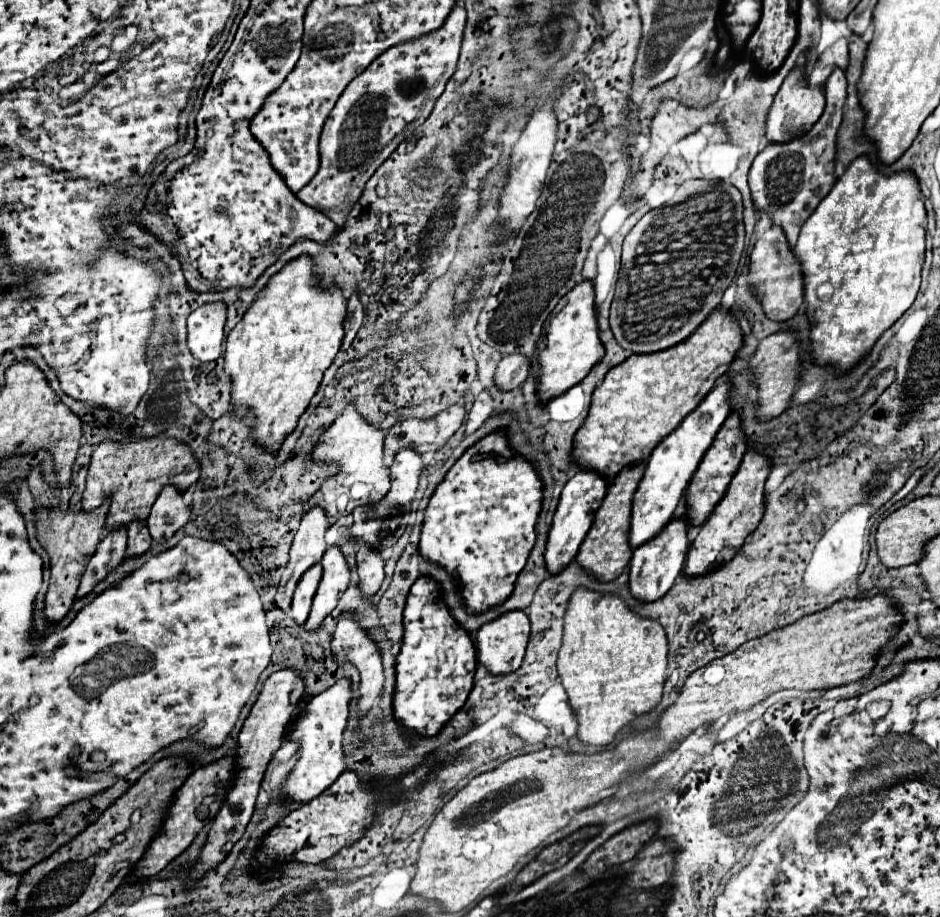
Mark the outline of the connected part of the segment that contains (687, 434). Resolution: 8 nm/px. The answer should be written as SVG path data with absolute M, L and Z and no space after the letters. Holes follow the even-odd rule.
M724 378L702 402L700 406L690 412L682 424L670 432L650 454L650 460L646 462L646 472L638 484L638 490L634 494L634 502L632 502L632 526L630 526L630 544L632 548L638 548L640 544L648 542L650 538L654 538L674 516L678 502L684 494L684 490L688 488L702 456L706 454L706 450L710 448L710 444L714 442L714 436L718 434L720 426L724 424L728 412L730 412L730 392L732 392L732 382L728 378ZM702 414L710 414L710 418L706 422L700 420Z

